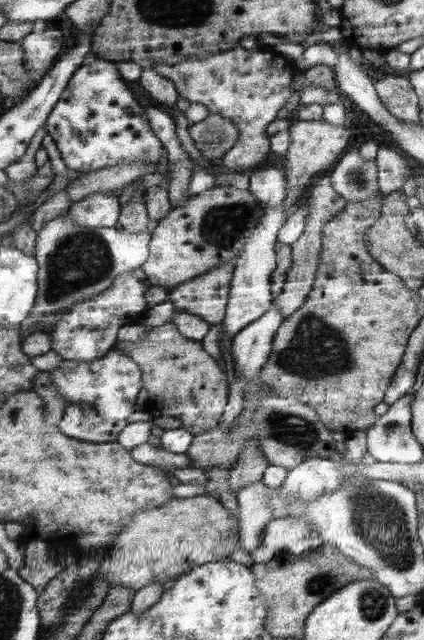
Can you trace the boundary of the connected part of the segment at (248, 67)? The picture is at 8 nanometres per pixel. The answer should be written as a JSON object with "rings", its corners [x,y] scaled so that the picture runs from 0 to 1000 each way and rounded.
{"rings":[[[554,72],[550,78],[531,78],[502,84],[493,91],[450,91],[427,94],[422,100],[361,100],[366,116],[401,123],[427,153],[448,163],[476,163],[498,178],[538,184],[559,202],[557,223],[521,245],[521,269],[587,272],[604,259],[625,256],[637,225],[620,209],[632,191],[649,188],[653,172],[670,166],[693,144],[710,145],[726,131],[745,131],[769,138],[774,144],[792,144],[788,113],[778,105],[745,102],[712,111],[705,128],[696,125],[696,113],[682,100],[667,100],[667,91],[649,88],[637,78],[597,81]]]}

